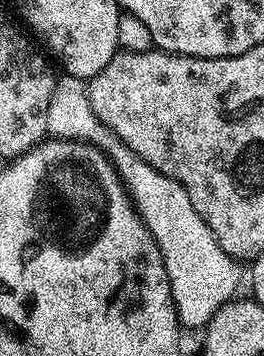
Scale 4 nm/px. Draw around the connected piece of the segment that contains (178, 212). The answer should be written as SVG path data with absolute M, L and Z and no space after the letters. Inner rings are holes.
M61 76L51 96L51 104L47 108L47 128L49 134L57 140L72 140L74 143L88 144L96 148L109 160L116 177L133 206L145 223L159 252L163 256L163 264L167 268L169 287L173 297L173 306L177 309L177 320L186 331L208 326L210 319L219 312L219 308L227 302L234 301L237 285L241 282L241 270L238 259L232 258L223 248L219 248L219 240L207 228L203 216L195 212L195 204L191 204L191 196L175 180L163 176L151 164L147 164L115 132L111 132L95 116L89 99L89 87L84 78Z

